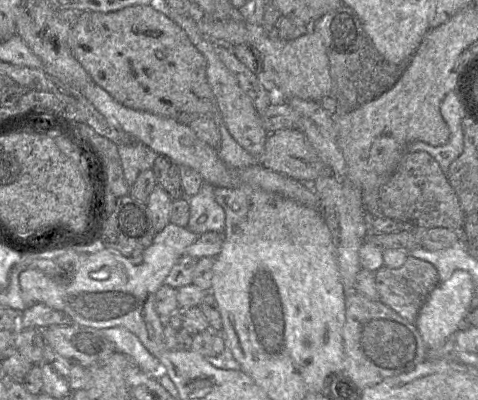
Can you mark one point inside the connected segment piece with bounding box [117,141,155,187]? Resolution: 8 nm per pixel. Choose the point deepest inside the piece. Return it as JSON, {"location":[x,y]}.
{"location":[136,157]}

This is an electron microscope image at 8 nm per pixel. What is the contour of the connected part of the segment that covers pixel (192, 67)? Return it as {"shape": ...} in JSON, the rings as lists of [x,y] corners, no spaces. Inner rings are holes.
{"shape":[[[134,5],[108,13],[99,11],[80,12],[80,15],[71,26],[69,32],[69,47],[74,57],[87,71],[93,82],[106,90],[117,102],[128,108],[173,118],[179,123],[186,125],[189,125],[193,120],[199,118],[200,116],[218,116],[216,99],[213,90],[207,81],[207,63],[204,56],[191,43],[185,31],[178,24],[171,20],[160,9],[155,8],[152,5]]]}

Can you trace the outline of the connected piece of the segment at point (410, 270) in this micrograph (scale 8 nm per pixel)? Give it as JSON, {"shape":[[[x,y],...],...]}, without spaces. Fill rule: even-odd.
{"shape":[[[410,255],[400,268],[383,266],[373,273],[379,300],[412,324],[416,324],[420,309],[440,283],[438,271],[431,263]]]}

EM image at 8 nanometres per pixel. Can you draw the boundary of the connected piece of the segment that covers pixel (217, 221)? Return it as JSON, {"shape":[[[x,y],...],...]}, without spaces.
{"shape":[[[204,181],[198,193],[188,197],[190,215],[186,227],[199,236],[211,231],[223,234],[225,229],[225,212],[216,202],[214,190]]]}

